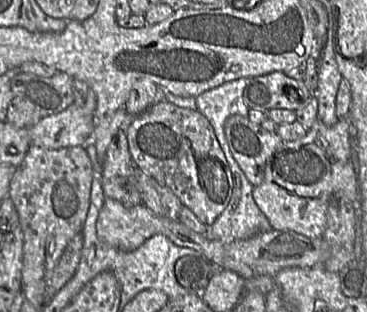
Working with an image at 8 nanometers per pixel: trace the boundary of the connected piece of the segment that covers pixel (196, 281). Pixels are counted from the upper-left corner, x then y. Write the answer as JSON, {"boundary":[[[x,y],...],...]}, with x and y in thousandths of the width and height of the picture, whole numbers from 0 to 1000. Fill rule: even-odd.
{"boundary":[[[501,824],[477,849],[482,904],[518,936],[556,926],[575,881],[597,862],[550,824]]]}

